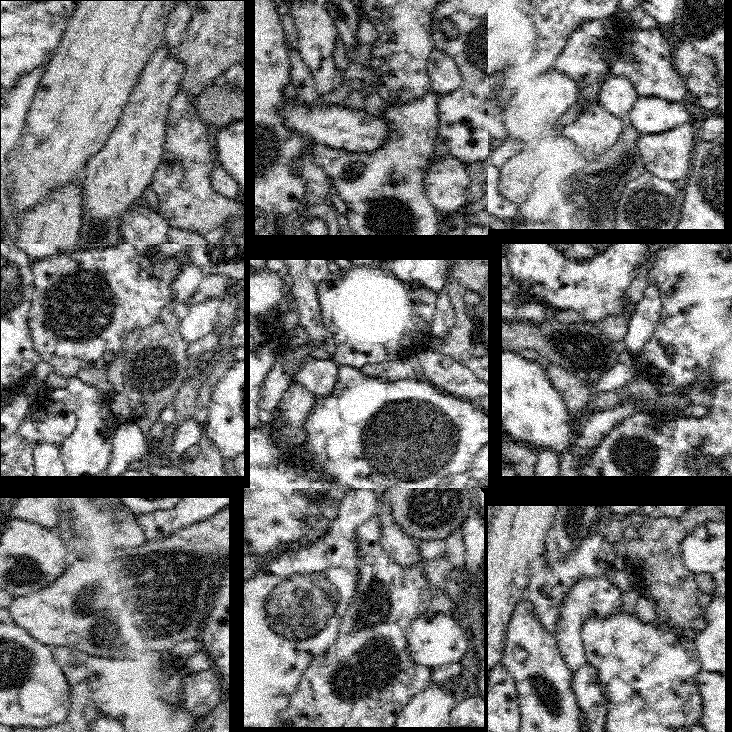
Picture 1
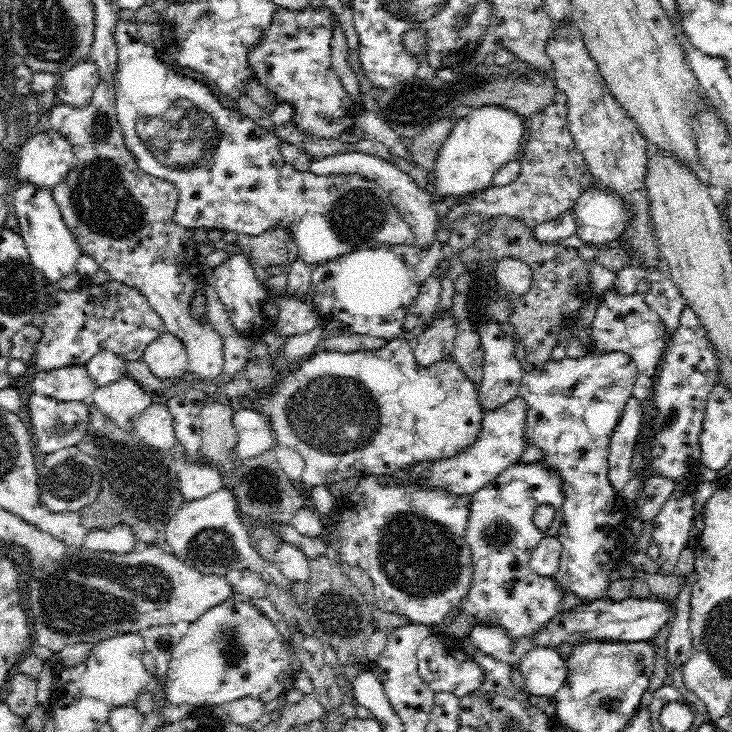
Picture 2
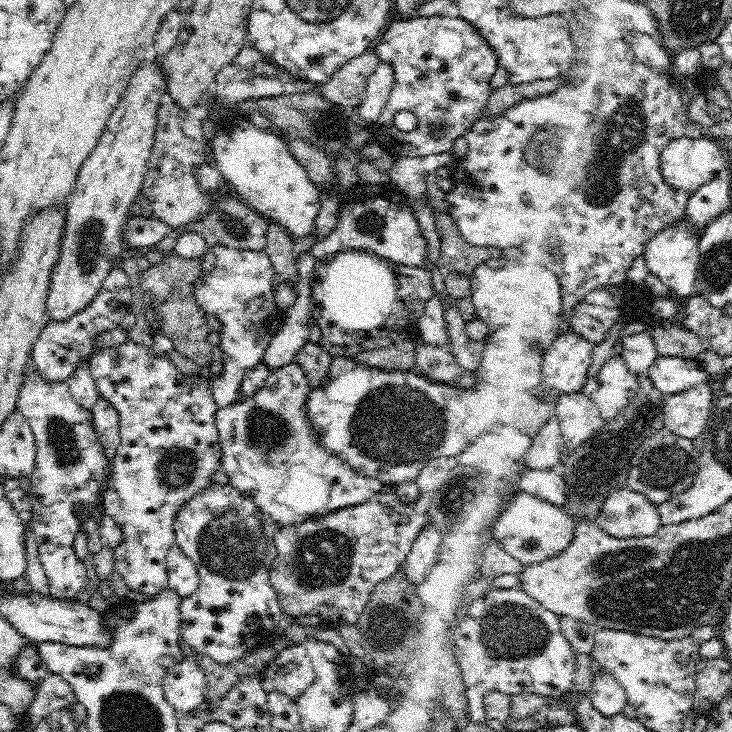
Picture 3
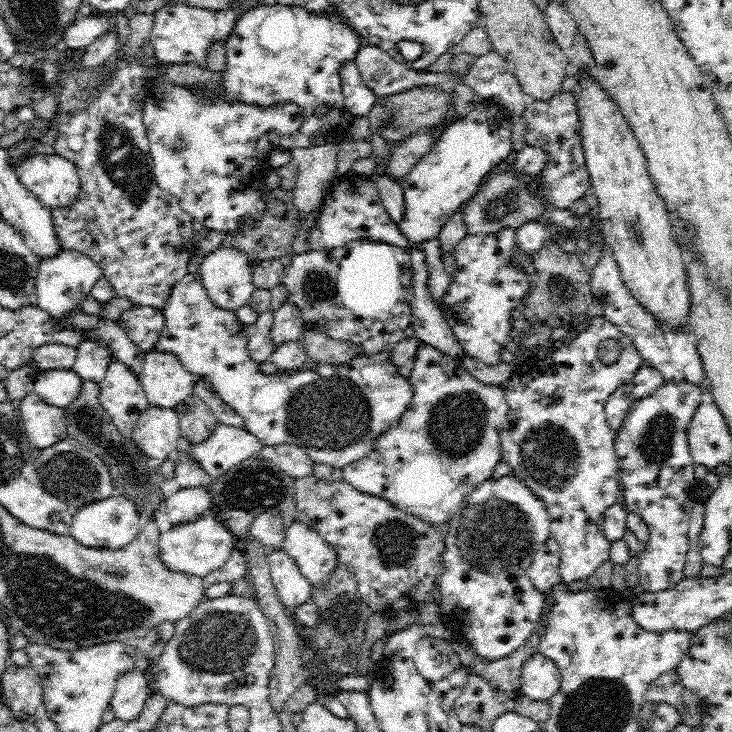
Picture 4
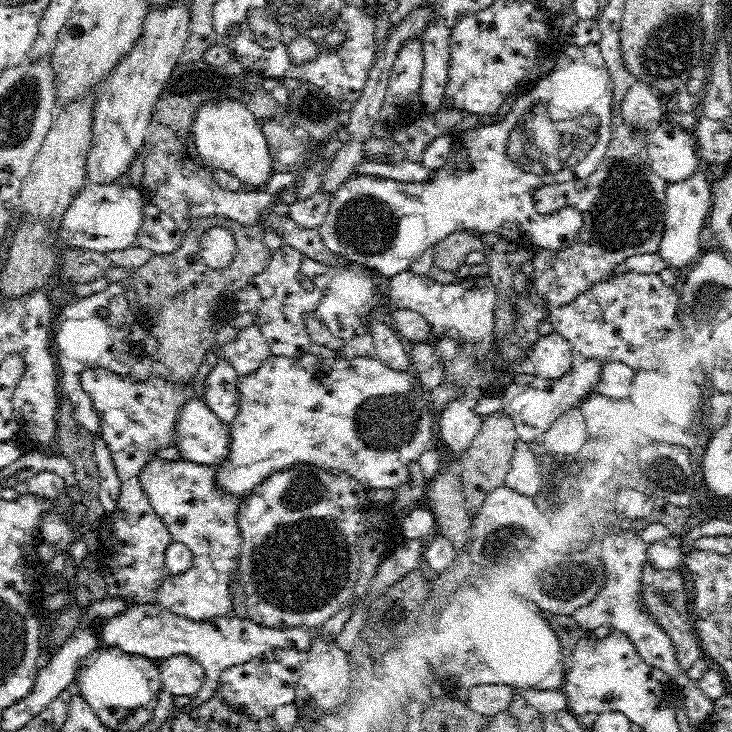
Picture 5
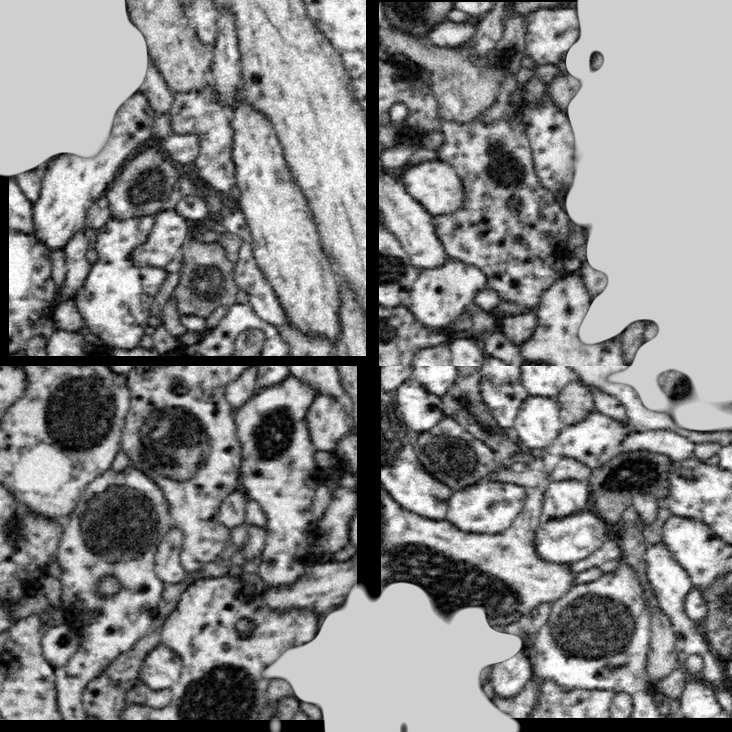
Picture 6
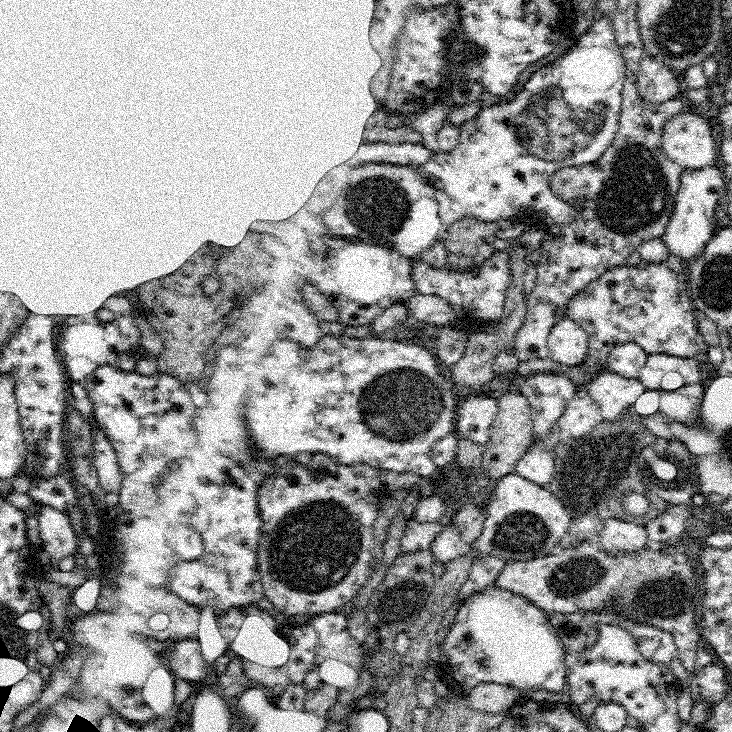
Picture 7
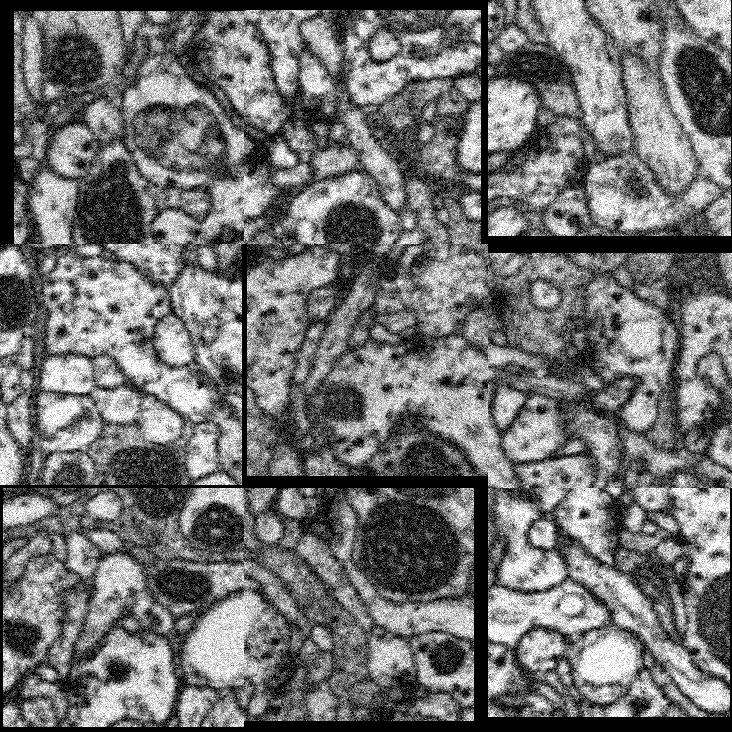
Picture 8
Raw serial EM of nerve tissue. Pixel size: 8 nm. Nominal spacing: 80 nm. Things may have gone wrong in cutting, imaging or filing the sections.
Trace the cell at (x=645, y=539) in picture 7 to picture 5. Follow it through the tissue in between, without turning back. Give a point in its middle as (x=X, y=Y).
(x=619, y=607)

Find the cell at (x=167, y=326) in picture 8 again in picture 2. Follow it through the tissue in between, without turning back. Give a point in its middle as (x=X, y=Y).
(x=165, y=358)

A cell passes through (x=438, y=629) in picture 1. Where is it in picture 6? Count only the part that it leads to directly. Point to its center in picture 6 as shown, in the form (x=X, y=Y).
(x=435, y=185)

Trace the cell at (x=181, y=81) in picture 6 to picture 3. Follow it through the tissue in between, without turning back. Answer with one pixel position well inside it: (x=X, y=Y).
(x=211, y=36)

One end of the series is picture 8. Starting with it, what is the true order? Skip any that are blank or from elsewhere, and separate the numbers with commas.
8, 5, 7, 2, 1, 3, 4, 6

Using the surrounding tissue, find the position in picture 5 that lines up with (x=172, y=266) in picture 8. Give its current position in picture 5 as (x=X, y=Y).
(x=549, y=276)

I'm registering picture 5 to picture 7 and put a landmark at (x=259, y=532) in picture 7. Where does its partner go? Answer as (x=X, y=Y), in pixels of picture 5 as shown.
(x=247, y=549)

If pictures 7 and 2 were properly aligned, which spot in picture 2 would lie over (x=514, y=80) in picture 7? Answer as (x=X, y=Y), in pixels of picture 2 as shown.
(x=222, y=90)

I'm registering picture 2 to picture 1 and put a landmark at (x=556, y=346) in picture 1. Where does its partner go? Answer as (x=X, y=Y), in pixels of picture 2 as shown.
(x=436, y=104)

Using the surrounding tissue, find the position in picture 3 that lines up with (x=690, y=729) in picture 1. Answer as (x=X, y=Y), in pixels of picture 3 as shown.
(x=202, y=468)

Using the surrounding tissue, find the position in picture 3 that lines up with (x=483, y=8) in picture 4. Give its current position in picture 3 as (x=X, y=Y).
(x=244, y=19)

